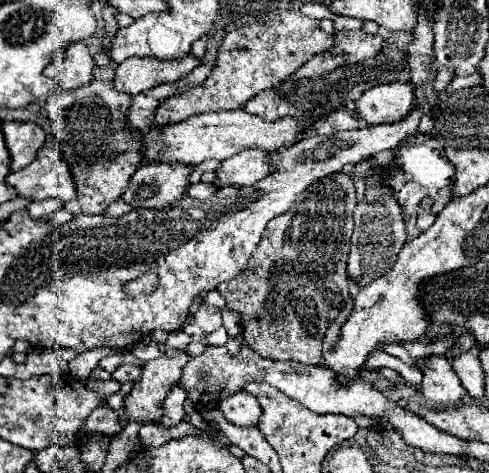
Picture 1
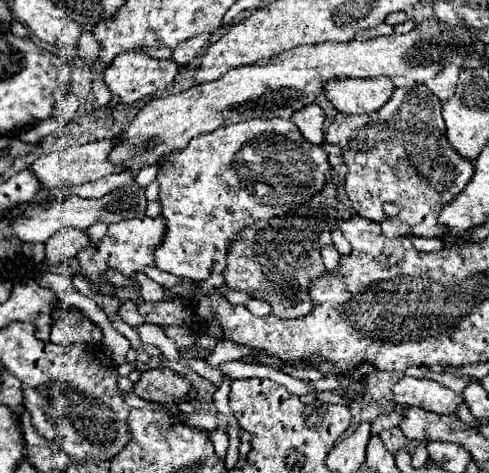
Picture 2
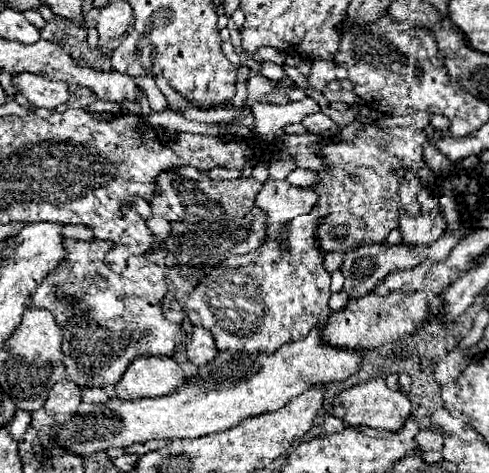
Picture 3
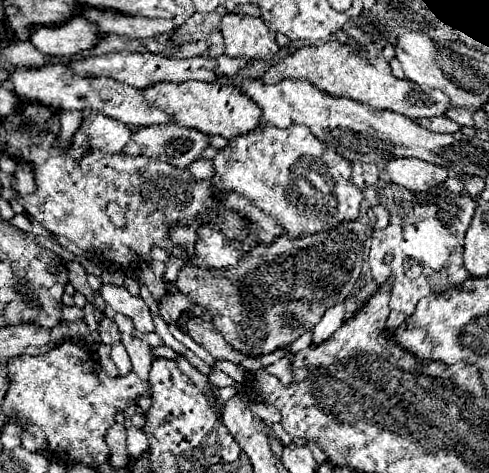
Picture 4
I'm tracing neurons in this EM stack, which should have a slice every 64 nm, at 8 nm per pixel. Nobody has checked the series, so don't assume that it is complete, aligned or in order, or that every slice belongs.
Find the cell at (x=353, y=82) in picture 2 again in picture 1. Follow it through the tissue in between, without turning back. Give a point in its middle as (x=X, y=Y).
(x=386, y=104)

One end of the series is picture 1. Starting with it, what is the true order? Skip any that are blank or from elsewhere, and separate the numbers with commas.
1, 4, 3, 2

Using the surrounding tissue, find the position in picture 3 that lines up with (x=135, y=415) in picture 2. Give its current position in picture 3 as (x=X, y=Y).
(x=329, y=54)

